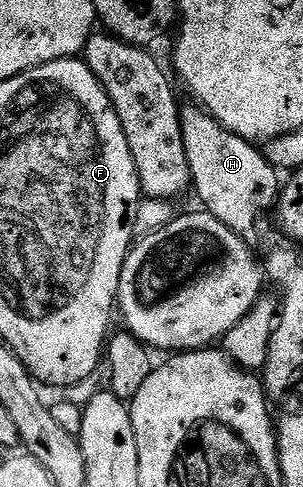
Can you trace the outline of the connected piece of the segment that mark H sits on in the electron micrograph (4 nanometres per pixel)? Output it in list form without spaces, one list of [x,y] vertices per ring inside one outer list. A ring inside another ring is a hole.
[[[193,106],[181,108],[184,153],[188,157],[188,165],[190,166],[193,194],[198,194],[198,199],[202,202],[199,204],[209,211],[212,217],[216,217],[224,225],[228,225],[228,229],[235,231],[241,239],[255,241],[254,239],[260,238],[266,231],[265,225],[258,223],[262,219],[262,214],[269,207],[271,210],[278,202],[280,194],[279,172],[267,161],[265,154],[259,148],[258,151],[254,148],[257,146],[251,140],[242,139],[236,133],[227,131],[201,106]]]

